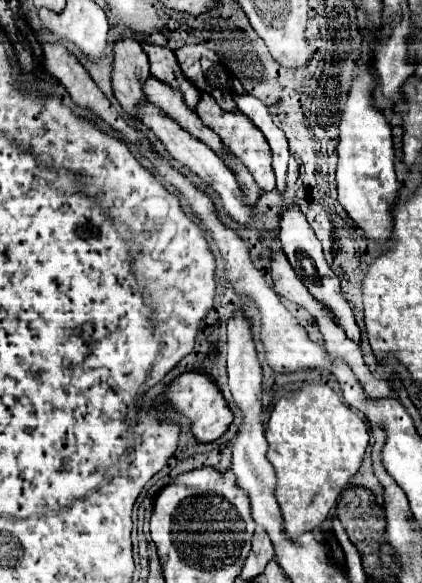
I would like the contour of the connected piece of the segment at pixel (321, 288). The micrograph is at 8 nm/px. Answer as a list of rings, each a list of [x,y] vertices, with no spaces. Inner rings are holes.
[[[290,203],[290,205],[286,205],[282,209],[282,213],[280,213],[280,235],[278,237],[282,241],[282,247],[284,247],[284,253],[286,253],[288,261],[290,261],[290,265],[294,267],[294,271],[298,273],[298,277],[306,283],[306,287],[312,293],[312,297],[318,299],[318,301],[322,301],[330,311],[334,311],[334,315],[338,317],[338,321],[340,321],[342,329],[346,331],[346,335],[352,341],[360,343],[360,331],[358,331],[358,325],[354,321],[352,309],[350,309],[348,301],[344,299],[344,295],[340,291],[340,279],[336,277],[336,273],[326,263],[324,253],[322,253],[322,243],[314,235],[312,227],[306,221],[306,215],[300,211],[300,207],[296,203]]]

